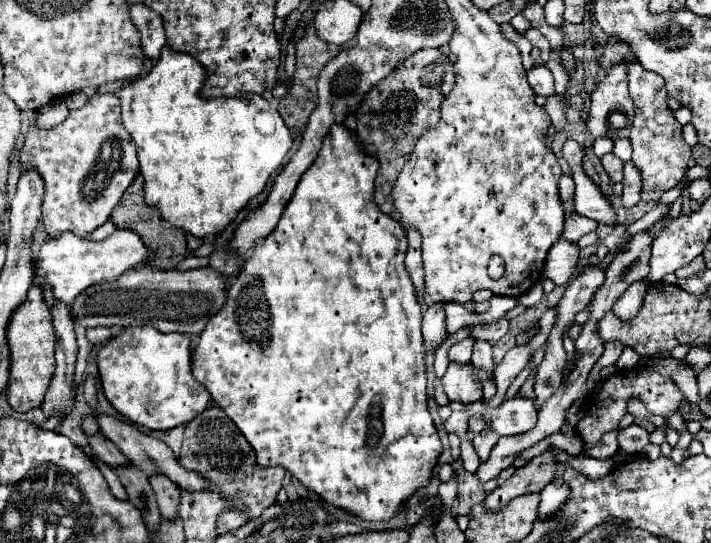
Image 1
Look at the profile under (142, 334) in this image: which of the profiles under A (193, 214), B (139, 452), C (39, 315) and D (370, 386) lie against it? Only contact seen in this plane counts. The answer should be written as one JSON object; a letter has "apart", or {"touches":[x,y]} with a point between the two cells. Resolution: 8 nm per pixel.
{"A":"apart","B":{"touches":[135,424]},"C":"apart","D":{"touches":[194,377]}}

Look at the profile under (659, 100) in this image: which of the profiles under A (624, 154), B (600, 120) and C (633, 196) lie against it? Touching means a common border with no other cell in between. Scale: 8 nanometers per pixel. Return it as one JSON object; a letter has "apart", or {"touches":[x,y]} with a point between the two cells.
{"A":{"touches":[631,147]},"B":{"touches":[631,97]},"C":{"touches":[640,177]}}

